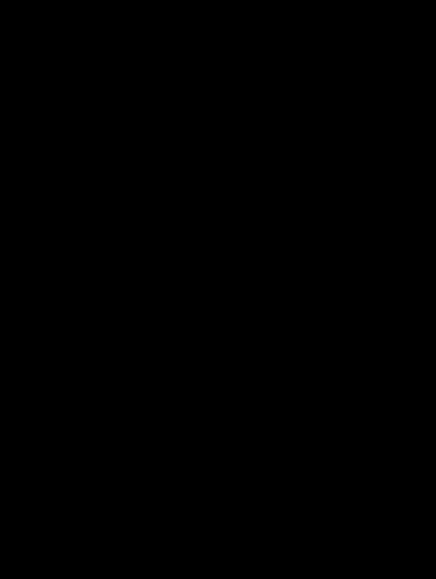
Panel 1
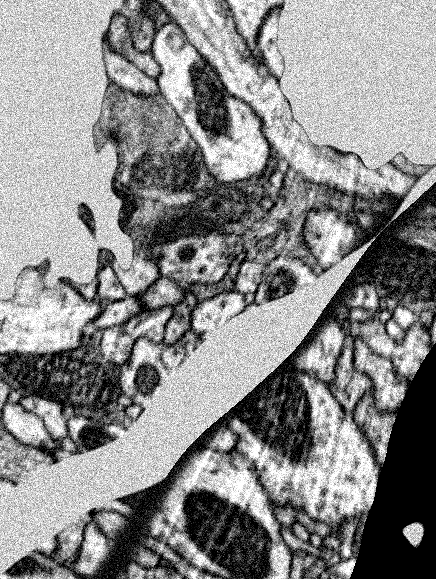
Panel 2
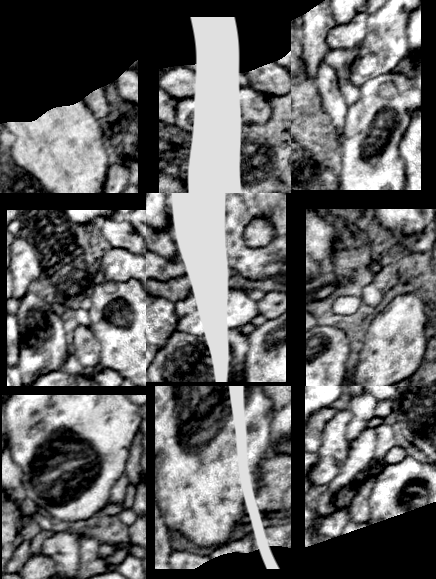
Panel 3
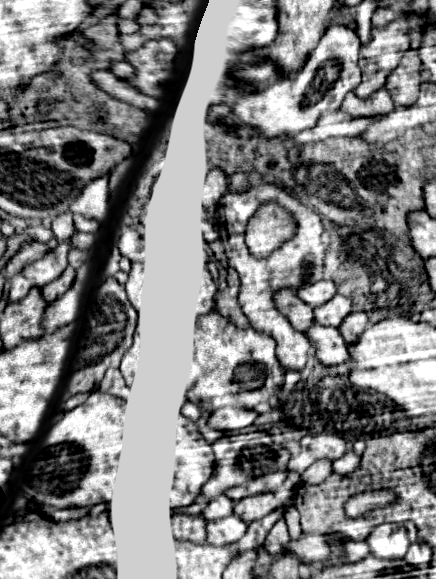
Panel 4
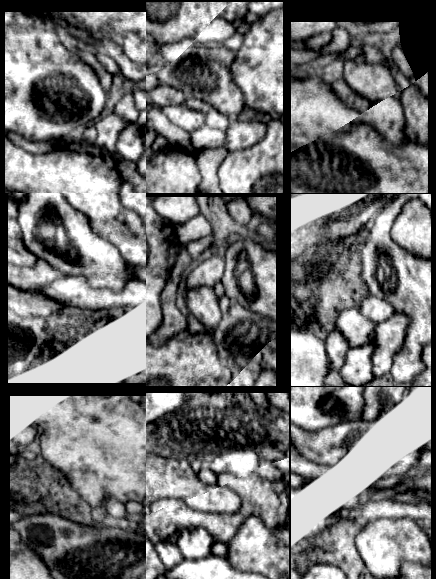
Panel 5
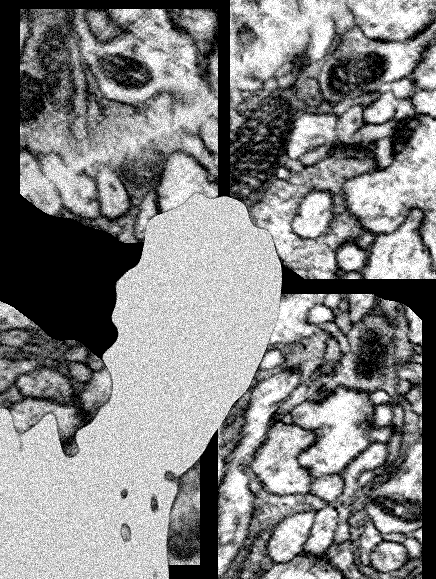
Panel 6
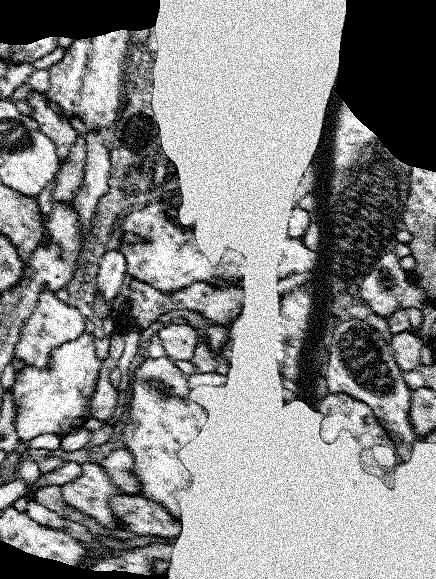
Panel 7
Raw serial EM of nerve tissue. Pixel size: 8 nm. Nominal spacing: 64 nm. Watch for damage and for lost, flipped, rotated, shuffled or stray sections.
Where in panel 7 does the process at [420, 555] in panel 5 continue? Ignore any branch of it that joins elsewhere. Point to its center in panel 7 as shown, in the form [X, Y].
[53, 323]

